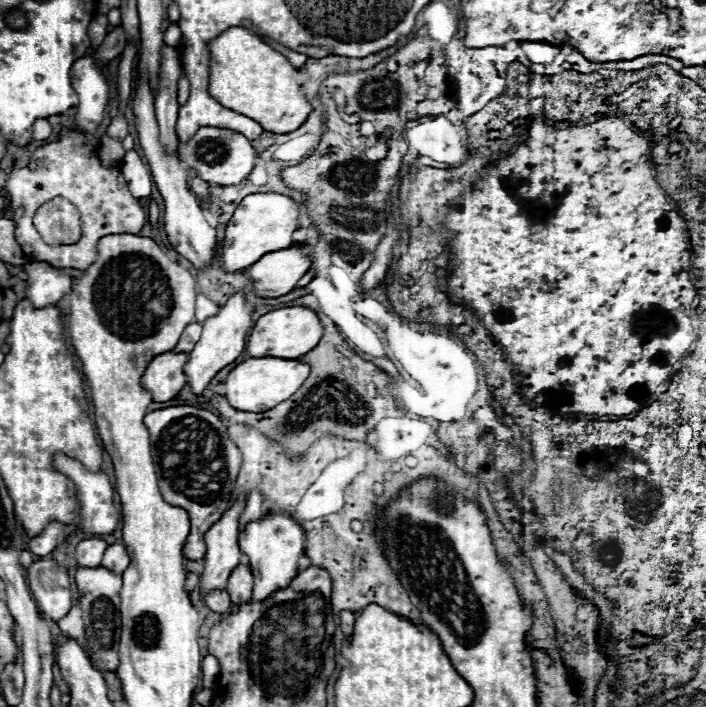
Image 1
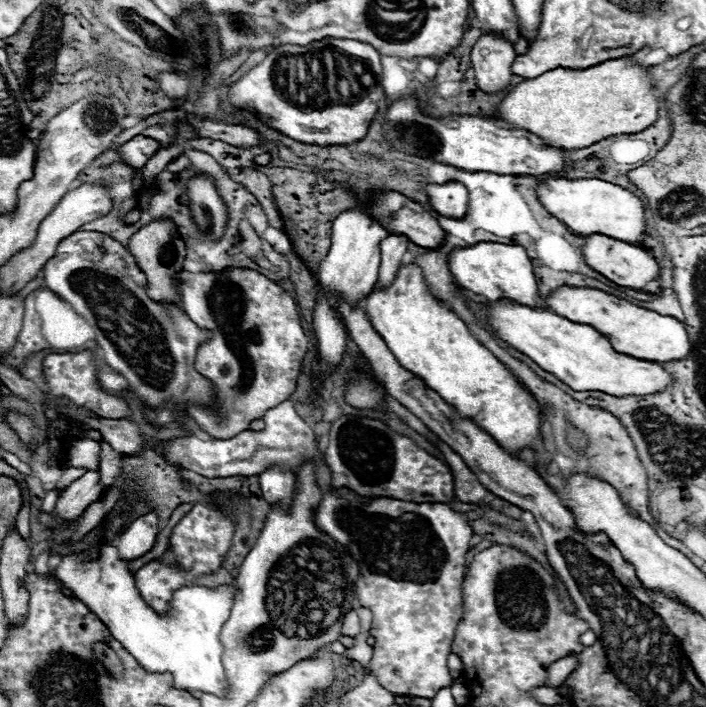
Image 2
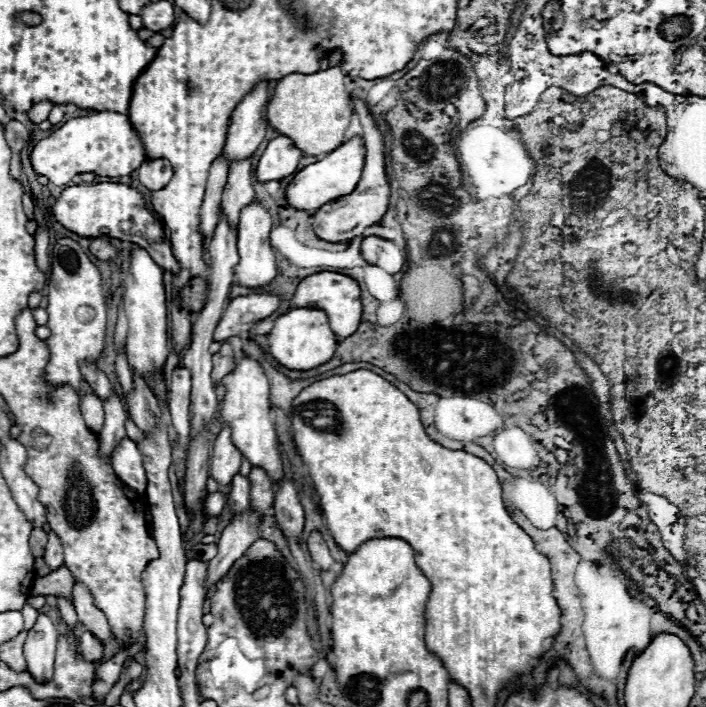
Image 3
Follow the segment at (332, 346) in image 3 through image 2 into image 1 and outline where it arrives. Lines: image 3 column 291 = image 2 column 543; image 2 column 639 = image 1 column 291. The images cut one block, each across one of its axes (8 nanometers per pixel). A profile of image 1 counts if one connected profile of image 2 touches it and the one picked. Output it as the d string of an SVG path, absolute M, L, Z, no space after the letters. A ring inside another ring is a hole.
M248 358L246 362L238 364L226 378L226 398L230 406L244 412L266 412L280 402L288 400L310 376L310 366L300 360L286 360L286 358Z

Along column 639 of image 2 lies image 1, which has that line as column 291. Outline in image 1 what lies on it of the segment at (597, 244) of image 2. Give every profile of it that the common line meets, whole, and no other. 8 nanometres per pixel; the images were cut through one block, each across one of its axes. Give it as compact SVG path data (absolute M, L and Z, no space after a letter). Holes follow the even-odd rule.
M294 244L272 254L264 254L252 264L246 274L254 282L254 292L262 298L278 298L288 294L296 282L310 270L312 258L302 252L302 246Z

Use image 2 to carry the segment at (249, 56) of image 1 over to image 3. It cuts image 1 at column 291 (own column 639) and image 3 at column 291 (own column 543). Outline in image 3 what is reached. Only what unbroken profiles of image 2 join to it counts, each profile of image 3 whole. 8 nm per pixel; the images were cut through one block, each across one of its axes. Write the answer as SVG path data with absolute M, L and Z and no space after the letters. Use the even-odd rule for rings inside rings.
M340 66L322 70L322 72L314 72L314 74L290 74L290 76L284 76L282 80L278 80L278 84L274 88L274 96L272 96L272 100L268 102L268 108L266 108L266 118L280 134L292 138L294 144L306 156L328 154L344 142L344 132L346 132L346 128L350 124L350 116L352 116L350 104L353 98L352 92L355 89L356 84L353 78L343 74Z

